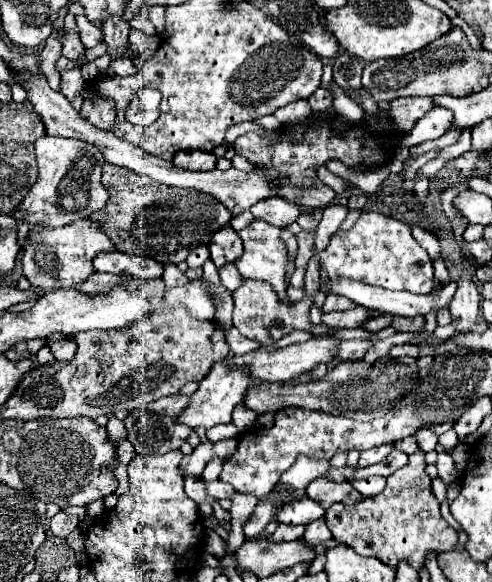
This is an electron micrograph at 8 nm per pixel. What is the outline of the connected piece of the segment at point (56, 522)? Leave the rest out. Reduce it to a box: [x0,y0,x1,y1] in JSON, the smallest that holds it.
[50,510,80,538]

